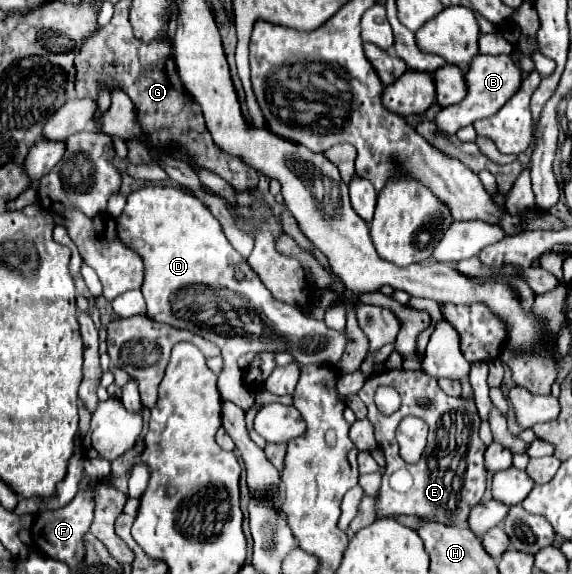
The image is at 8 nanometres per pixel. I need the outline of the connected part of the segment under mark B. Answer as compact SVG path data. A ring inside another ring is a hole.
M478 54L468 72L466 72L466 80L468 80L468 96L454 104L454 106L446 106L440 110L436 122L440 132L444 134L456 134L458 128L472 124L474 120L480 118L488 118L492 114L496 114L520 88L522 82L522 68L512 60L512 56L500 54L500 56L490 56L490 54Z

